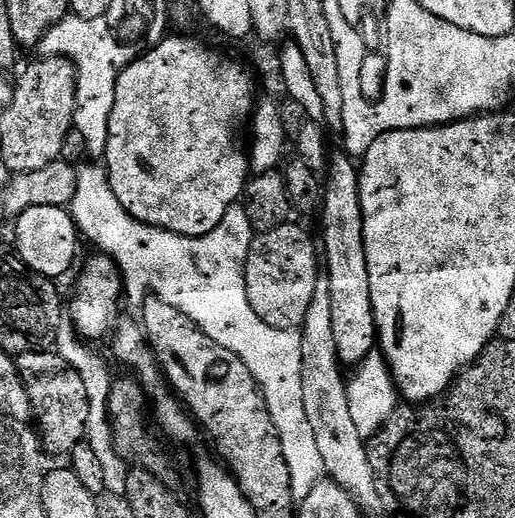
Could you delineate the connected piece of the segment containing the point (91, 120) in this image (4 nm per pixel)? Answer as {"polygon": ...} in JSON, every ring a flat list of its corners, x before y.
{"polygon":[[74,16,62,18,56,26,49,27,47,35,39,41,37,47,38,53,42,57,67,58,74,64,75,79,77,80,74,129,79,130,81,136,85,136,88,155,95,160,103,160,107,157,109,116,113,116,113,100,117,96,117,80,129,61,128,55,123,55,123,48,125,48,124,43,117,40,116,31,111,28,106,18,85,20,84,18,76,18]]}

